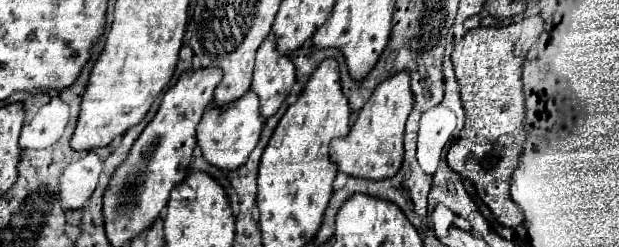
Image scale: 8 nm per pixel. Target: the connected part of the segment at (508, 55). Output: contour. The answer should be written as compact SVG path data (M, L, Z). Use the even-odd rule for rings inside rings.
M530 16L518 24L510 26L480 26L476 30L470 30L464 34L460 42L454 44L452 50L452 64L454 74L460 86L460 98L462 106L466 110L466 124L460 130L460 134L454 138L454 142L448 148L448 166L458 172L460 176L466 176L474 182L478 196L484 200L484 204L494 212L500 224L508 228L516 228L524 222L524 212L512 202L510 198L510 176L518 166L518 158L526 140L526 126L524 126L524 94L522 94L522 64L530 50L530 46L540 38L544 30L544 20L540 16ZM510 136L512 140L506 140L504 146L498 144L498 138Z

